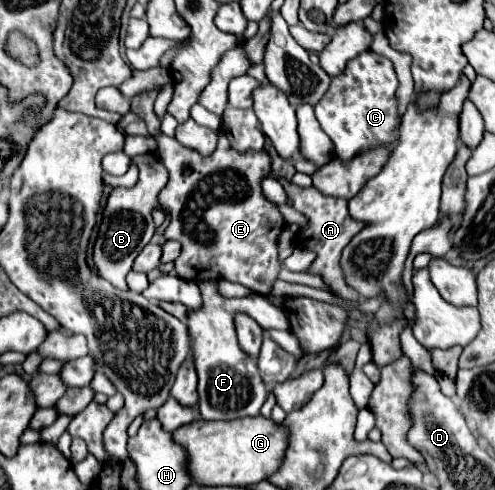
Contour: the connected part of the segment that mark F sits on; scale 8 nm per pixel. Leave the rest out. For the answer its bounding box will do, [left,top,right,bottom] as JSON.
[189,282,291,420]

